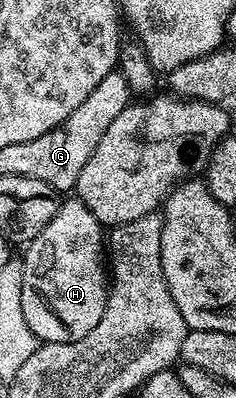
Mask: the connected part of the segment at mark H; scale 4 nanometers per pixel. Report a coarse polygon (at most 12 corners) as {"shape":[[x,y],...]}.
{"shape":[[75,196],[24,247],[23,316],[74,342],[107,297],[103,227]]}

